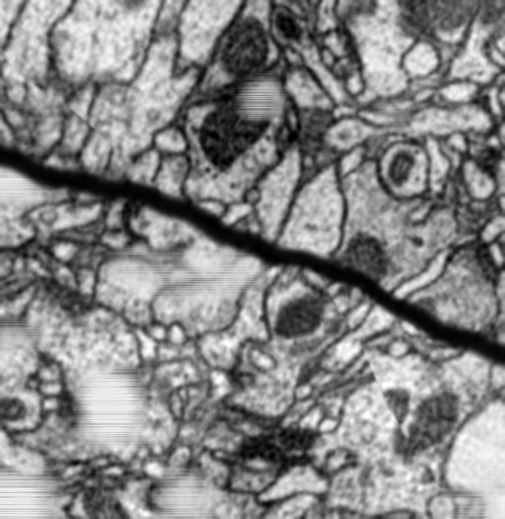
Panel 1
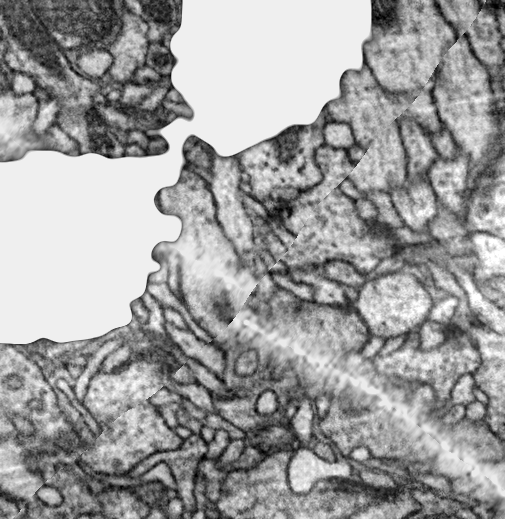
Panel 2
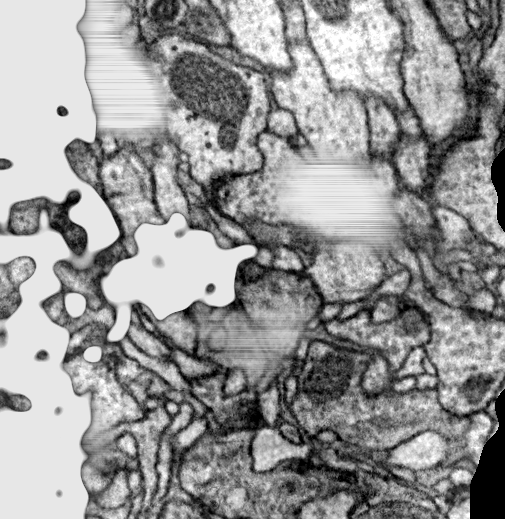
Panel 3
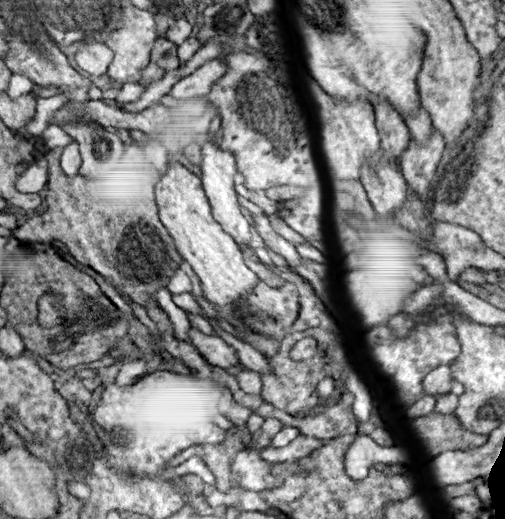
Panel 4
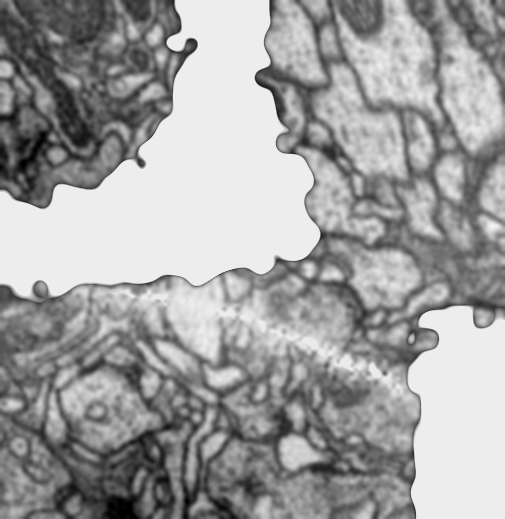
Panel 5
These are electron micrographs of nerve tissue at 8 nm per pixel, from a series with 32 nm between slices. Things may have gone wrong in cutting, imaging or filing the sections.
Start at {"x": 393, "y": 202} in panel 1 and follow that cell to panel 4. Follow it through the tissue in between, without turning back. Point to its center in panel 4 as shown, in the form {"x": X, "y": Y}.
{"x": 113, "y": 225}

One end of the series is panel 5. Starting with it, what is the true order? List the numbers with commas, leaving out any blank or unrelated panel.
5, 3, 2, 4, 1

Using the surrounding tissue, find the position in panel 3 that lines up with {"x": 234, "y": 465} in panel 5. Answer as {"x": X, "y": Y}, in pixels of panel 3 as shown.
{"x": 208, "y": 457}

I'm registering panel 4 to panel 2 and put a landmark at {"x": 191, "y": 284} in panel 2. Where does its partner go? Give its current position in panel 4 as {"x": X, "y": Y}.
{"x": 217, "y": 295}

